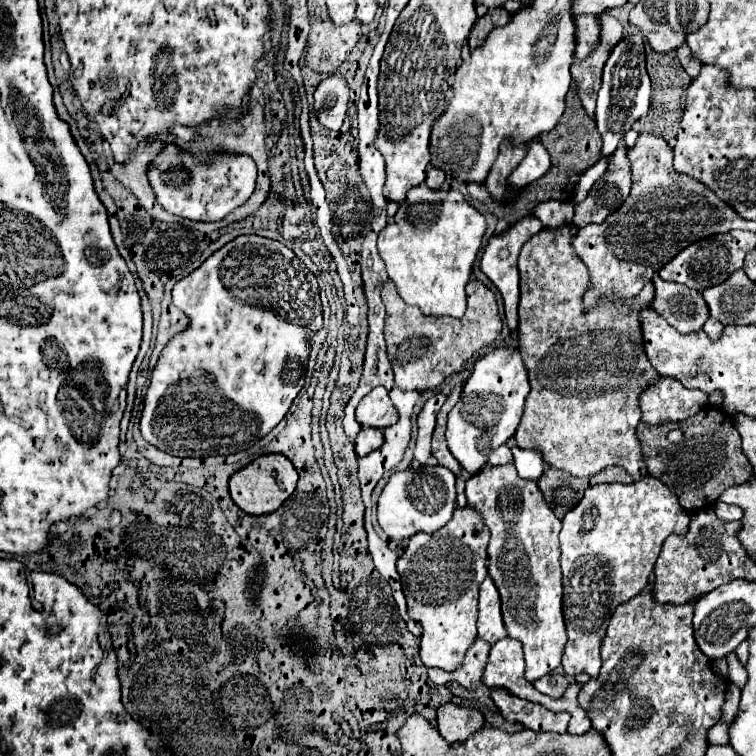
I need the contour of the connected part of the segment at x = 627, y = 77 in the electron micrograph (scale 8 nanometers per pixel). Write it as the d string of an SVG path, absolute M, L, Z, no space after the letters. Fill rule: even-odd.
M630 34L612 48L604 66L602 86L598 92L598 106L594 118L598 124L598 132L604 140L602 156L612 154L616 150L624 134L632 128L636 120L646 116L648 108L650 108L650 76L646 72L644 40L640 34Z

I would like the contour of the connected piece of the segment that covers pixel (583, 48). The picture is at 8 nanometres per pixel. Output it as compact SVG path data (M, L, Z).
M576 16L576 60L582 60L588 56L588 52L596 46L596 36L600 28L596 28L596 16Z

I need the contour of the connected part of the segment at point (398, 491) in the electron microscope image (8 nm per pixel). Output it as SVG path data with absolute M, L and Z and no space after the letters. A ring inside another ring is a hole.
M420 466L394 472L378 500L378 524L394 540L410 540L414 534L432 534L442 528L456 508L456 476L442 466Z

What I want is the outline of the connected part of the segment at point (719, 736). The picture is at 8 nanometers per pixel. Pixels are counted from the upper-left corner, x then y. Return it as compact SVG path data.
M718 722L708 730L708 744L728 744L728 726L724 722Z

